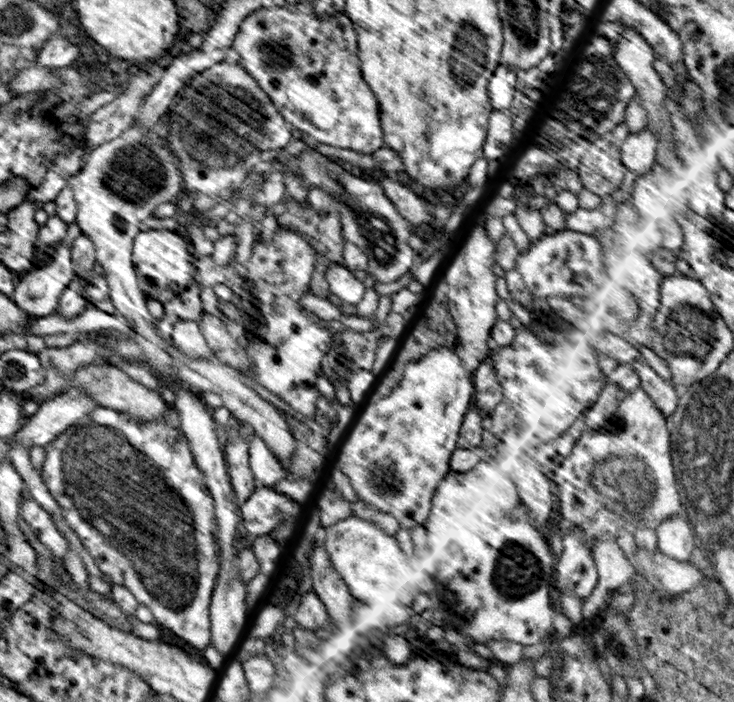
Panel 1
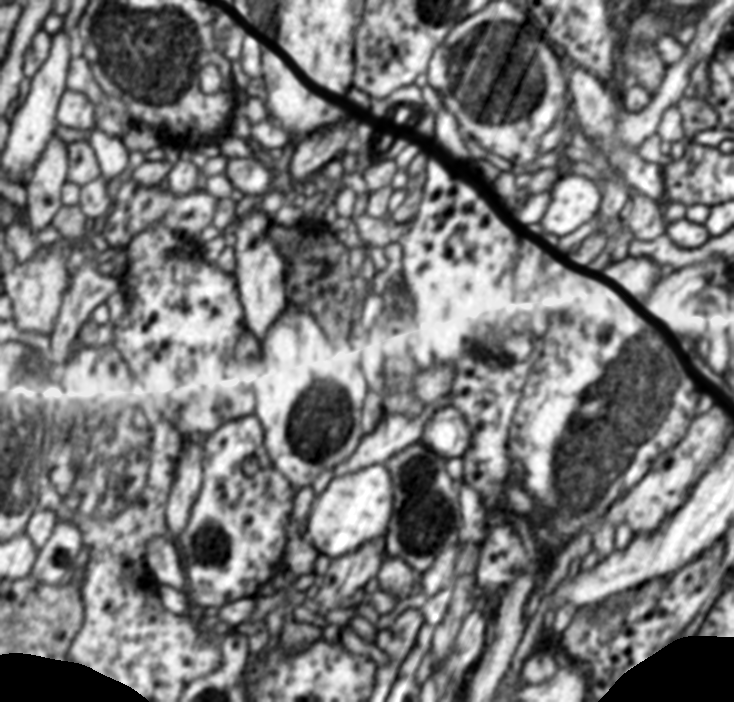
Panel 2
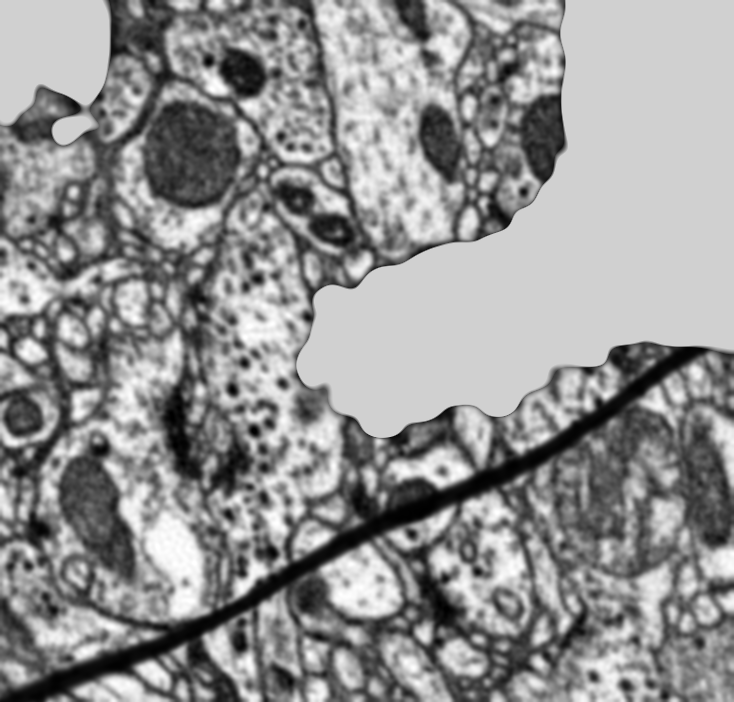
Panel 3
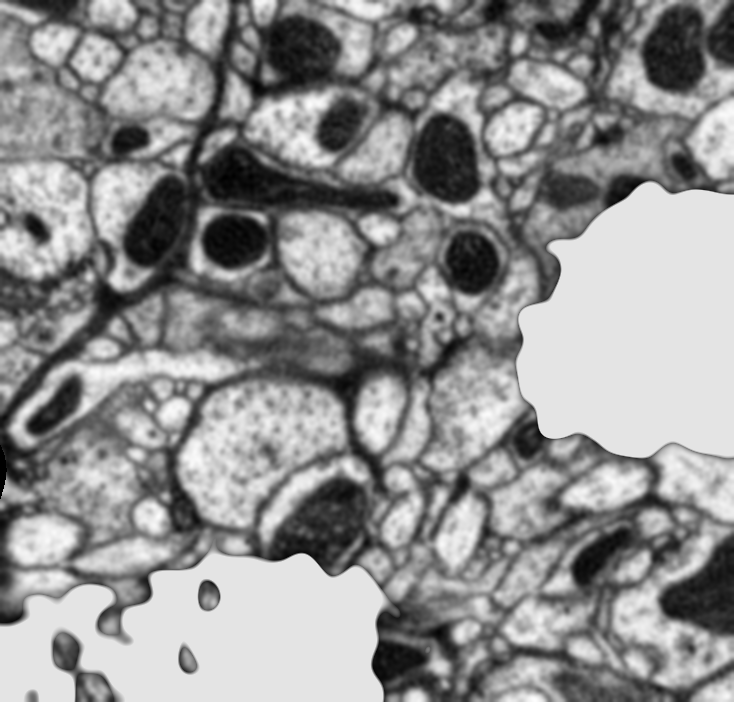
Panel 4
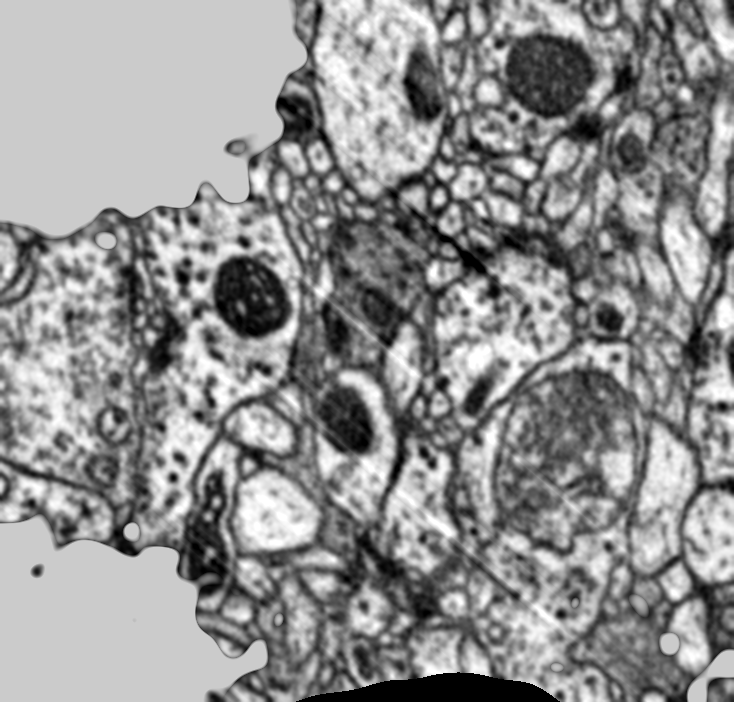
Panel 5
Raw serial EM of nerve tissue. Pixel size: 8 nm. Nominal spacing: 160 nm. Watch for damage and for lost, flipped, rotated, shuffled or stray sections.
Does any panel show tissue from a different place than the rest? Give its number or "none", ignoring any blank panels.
4

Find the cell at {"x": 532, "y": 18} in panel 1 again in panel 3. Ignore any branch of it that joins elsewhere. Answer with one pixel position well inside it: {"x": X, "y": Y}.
{"x": 481, "y": 52}

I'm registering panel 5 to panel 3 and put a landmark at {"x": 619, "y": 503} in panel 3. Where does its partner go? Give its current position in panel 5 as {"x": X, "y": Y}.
{"x": 561, "y": 467}

